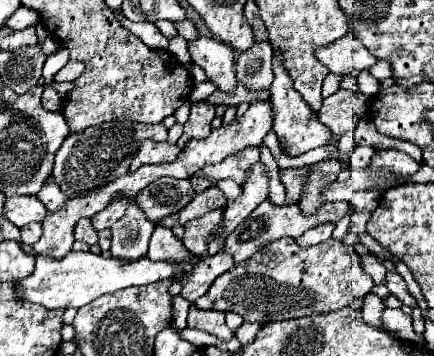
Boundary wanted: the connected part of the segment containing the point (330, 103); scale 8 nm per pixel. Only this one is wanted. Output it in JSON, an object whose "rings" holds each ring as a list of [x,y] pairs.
{"rings":[[[339,88],[333,96],[323,100],[323,106],[319,110],[319,120],[333,132],[333,146],[339,144],[339,140],[353,132],[355,120],[363,116],[369,108],[369,98],[361,92],[351,92]]]}

